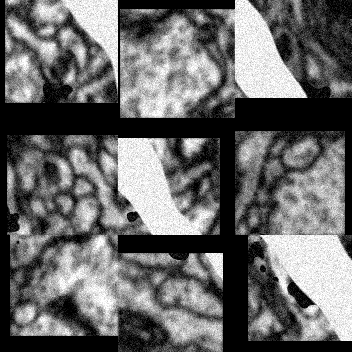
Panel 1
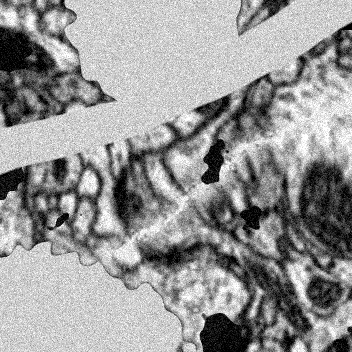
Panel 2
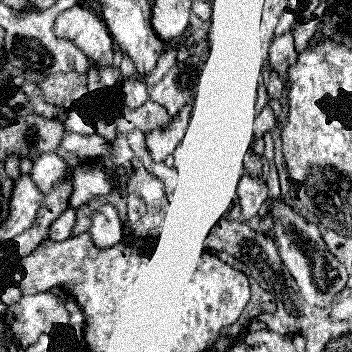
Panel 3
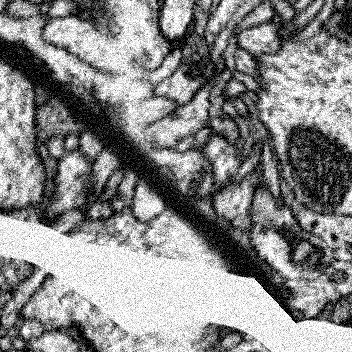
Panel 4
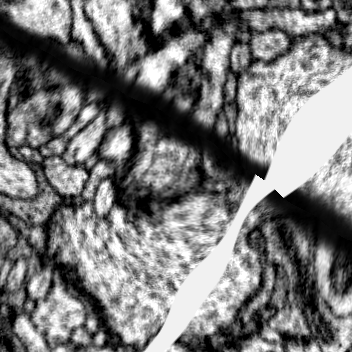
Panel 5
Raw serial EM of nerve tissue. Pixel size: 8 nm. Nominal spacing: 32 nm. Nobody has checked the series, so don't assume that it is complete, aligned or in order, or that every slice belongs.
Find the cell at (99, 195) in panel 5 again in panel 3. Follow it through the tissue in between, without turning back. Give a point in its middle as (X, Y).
(108, 233)

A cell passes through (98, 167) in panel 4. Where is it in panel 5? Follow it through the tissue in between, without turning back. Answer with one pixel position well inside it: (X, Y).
(84, 144)

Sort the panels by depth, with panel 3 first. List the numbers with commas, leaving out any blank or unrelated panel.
3, 4, 2, 1, 5

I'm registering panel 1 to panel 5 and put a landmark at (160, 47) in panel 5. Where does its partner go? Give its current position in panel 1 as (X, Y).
(192, 162)

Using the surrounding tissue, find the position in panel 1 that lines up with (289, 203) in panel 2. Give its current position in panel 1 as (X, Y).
(295, 19)

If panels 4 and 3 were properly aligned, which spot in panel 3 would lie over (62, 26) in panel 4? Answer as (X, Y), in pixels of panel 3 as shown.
(71, 17)

